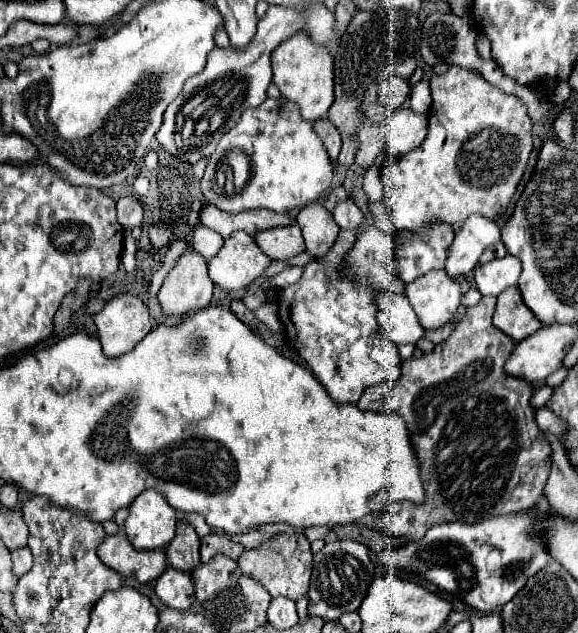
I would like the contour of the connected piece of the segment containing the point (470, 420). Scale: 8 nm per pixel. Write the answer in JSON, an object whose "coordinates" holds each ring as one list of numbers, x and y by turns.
{"coordinates":[[481,297,475,307,467,309,465,317,459,321,447,341,435,345,431,353,421,355,419,359,403,361,401,377,397,381,365,389,357,401,361,411,397,411,403,417,425,487,423,503,395,503,383,513,369,515,361,521,361,525,403,537,405,543,415,543,423,539,431,525,455,521,479,523,489,517,525,511,531,509,543,495,543,485,551,473,551,443,543,437,535,423,531,383,511,377,503,369,505,361,515,349,515,341,493,325,493,313,495,297]]}

